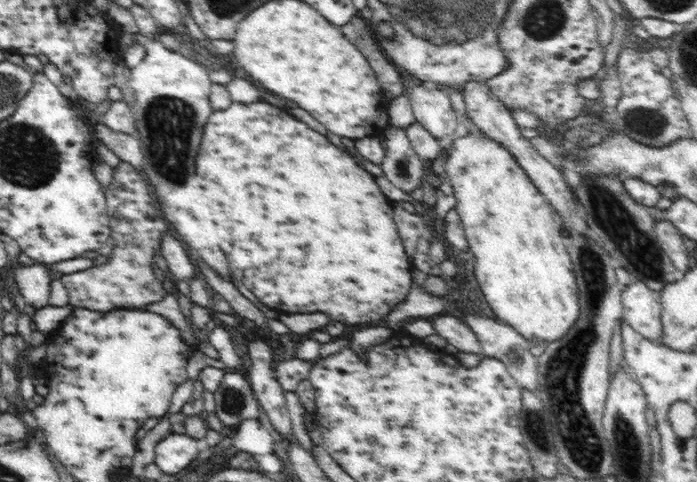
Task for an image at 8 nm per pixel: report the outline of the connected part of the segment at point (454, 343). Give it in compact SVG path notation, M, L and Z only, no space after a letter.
M446 314L433 318L431 323L436 334L447 340L451 351L458 350L484 356L478 337L460 319Z

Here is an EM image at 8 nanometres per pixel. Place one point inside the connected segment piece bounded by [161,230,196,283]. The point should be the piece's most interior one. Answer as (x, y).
(182, 268)

